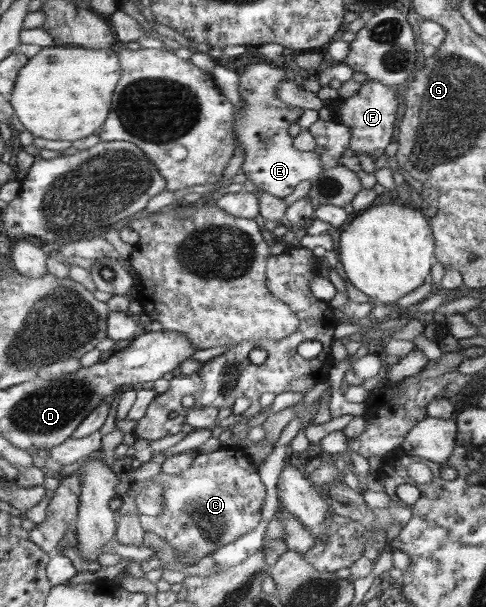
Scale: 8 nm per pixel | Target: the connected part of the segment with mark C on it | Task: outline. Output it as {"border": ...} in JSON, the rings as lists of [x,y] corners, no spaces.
{"border":[[[238,445],[221,447],[209,454],[198,453],[190,468],[180,474],[159,472],[151,483],[163,485],[163,512],[156,517],[139,514],[136,504],[142,485],[133,483],[131,489],[121,496],[118,514],[137,514],[144,532],[154,532],[174,547],[186,562],[192,562],[221,546],[251,532],[261,521],[261,509],[267,497],[266,486],[260,475],[243,454]]]}

